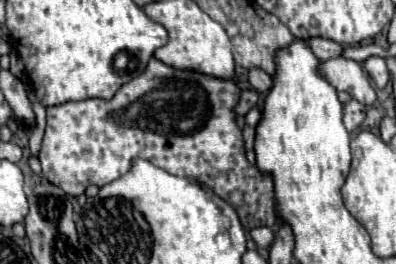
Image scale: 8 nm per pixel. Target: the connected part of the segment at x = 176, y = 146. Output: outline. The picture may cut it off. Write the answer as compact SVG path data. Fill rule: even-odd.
M150 59L146 71L120 87L112 101L86 99L68 101L60 107L48 107L46 133L40 147L42 175L64 193L78 197L88 185L104 187L106 183L118 179L130 169L132 159L142 157L152 165L178 175L192 177L200 185L210 187L222 199L228 199L240 215L242 225L250 231L254 227L274 227L276 225L276 199L272 175L260 171L246 159L242 131L236 123L236 105L240 101L240 87L232 79L218 79L202 75L196 71L180 71L158 59Z

